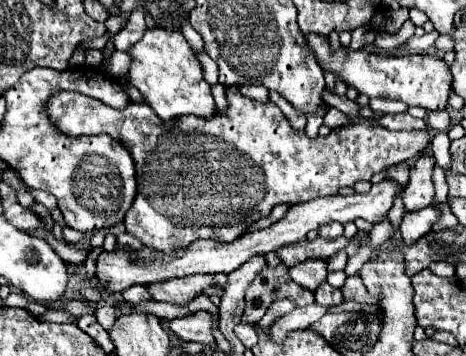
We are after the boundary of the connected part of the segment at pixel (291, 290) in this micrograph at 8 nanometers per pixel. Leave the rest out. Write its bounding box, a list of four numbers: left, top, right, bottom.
[243,268,313,324]

